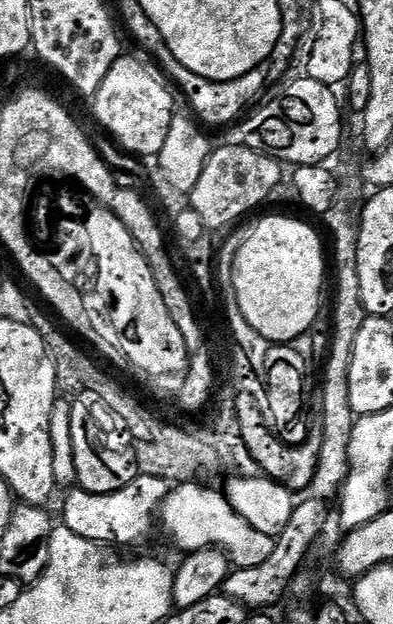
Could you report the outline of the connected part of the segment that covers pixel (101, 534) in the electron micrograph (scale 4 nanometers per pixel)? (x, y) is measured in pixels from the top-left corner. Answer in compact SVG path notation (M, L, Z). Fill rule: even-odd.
M150 473L137 474L136 479L130 481L130 485L105 495L72 489L65 494L68 496L64 499L62 523L86 541L94 541L101 545L121 543L122 546L128 547L131 543L142 542L151 533L152 526L157 526L157 516L168 498L169 490L170 484L165 479L159 479Z

